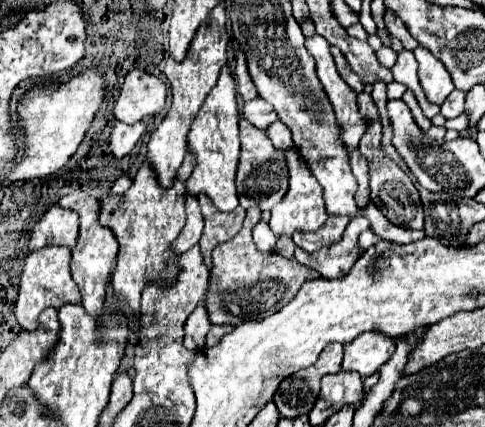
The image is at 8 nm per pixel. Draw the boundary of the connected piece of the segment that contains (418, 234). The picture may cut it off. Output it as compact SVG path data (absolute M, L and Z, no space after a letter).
M371 204L369 210L365 210L365 218L369 218L371 228L383 240L389 240L389 242L395 242L395 244L411 244L411 242L417 242L417 240L425 238L423 230L409 230L409 228L401 228L401 226L391 224L373 204Z

